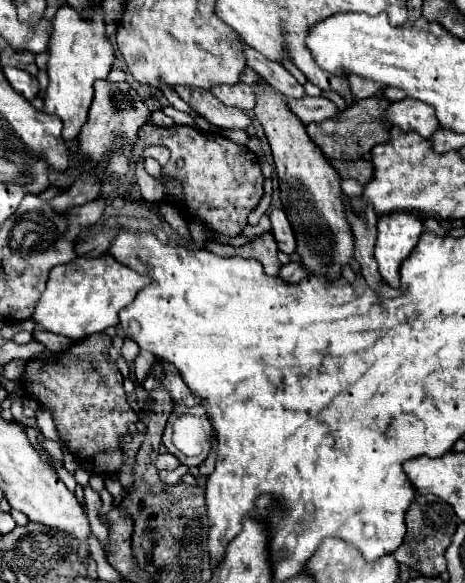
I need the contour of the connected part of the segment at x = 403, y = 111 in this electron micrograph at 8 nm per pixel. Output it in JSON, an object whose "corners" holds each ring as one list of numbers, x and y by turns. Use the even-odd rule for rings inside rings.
{"corners":[[407,98,393,102,387,108,385,120,403,132,417,132,423,138,429,138,431,132,439,128,439,124,435,124,435,110,429,104,419,104,419,100]]}

